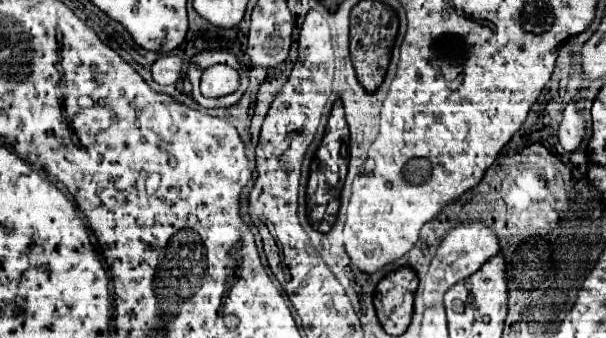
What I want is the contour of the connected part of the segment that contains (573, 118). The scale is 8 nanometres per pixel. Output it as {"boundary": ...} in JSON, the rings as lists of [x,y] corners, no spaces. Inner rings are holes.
{"boundary":[[[568,103],[564,109],[564,119],[562,119],[560,129],[558,129],[558,137],[560,137],[562,147],[566,151],[574,151],[582,141],[584,129],[586,129],[586,122],[583,115],[574,103]]]}

